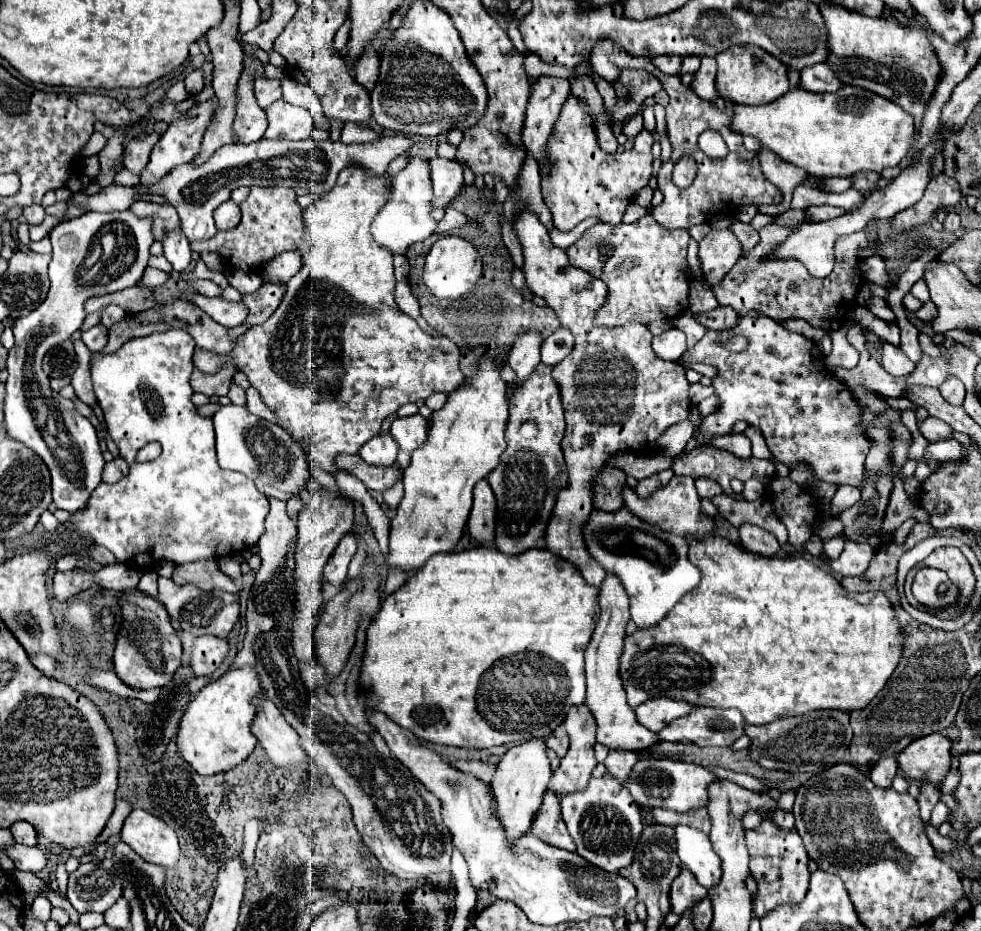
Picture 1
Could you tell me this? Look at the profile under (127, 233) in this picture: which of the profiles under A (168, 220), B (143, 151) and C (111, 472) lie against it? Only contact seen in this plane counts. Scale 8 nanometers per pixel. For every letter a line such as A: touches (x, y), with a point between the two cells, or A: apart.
A: touches (148, 217)
B: apart
C: touches (102, 471)

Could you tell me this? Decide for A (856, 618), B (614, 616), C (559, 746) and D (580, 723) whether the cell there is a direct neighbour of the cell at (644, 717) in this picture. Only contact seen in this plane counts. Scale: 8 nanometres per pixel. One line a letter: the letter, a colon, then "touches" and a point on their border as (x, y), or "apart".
A: touches (667, 698)
B: touches (642, 724)
C: apart
D: apart

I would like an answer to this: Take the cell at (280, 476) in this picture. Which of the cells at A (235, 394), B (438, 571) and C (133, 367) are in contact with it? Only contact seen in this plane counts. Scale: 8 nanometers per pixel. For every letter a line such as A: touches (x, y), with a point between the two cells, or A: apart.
A: touches (238, 404)
B: apart
C: touches (233, 470)

